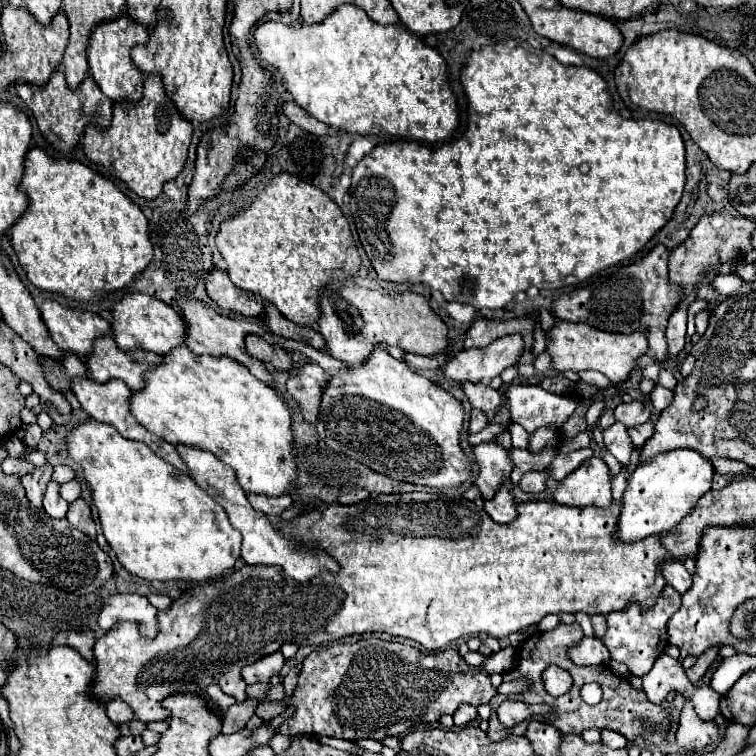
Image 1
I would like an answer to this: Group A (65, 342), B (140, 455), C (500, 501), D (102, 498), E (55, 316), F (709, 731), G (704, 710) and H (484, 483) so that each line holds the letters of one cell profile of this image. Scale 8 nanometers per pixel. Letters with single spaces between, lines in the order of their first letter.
A E
B D
C
F
G
H

